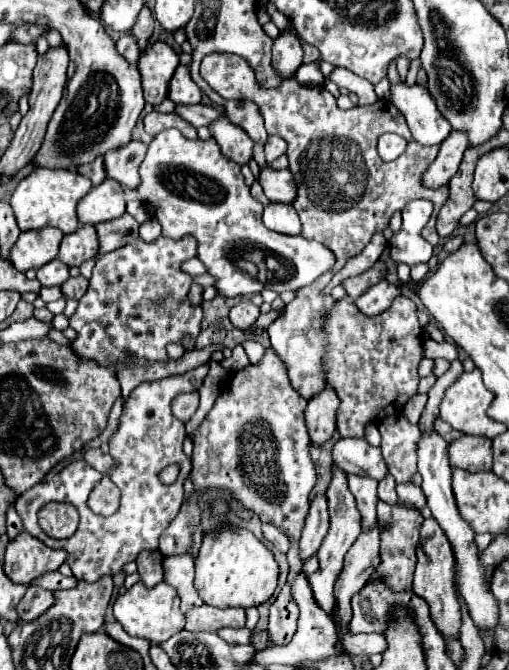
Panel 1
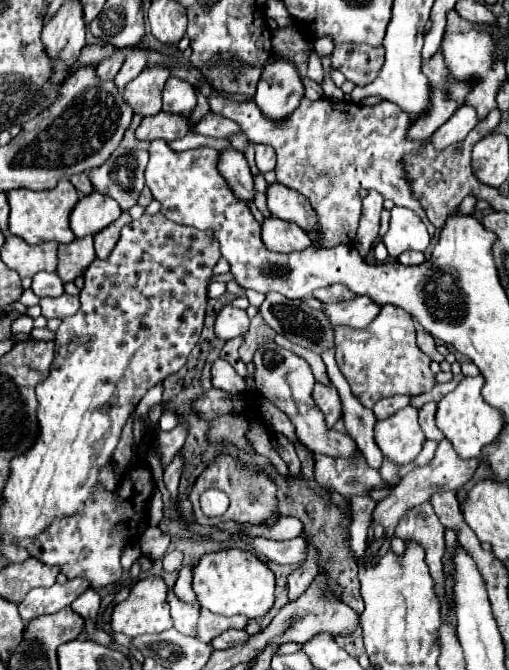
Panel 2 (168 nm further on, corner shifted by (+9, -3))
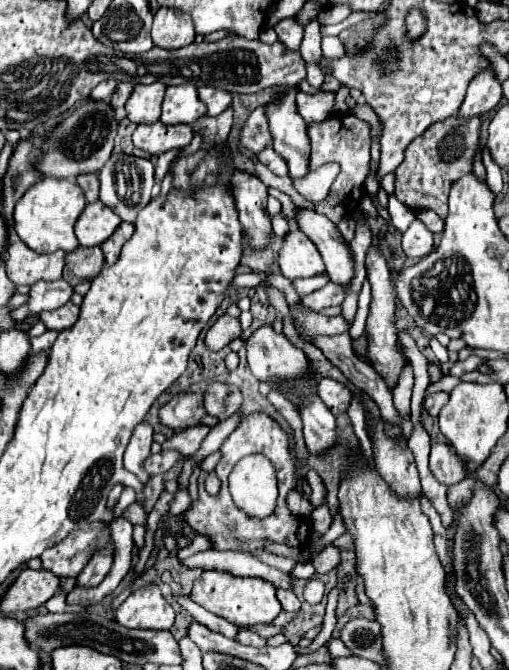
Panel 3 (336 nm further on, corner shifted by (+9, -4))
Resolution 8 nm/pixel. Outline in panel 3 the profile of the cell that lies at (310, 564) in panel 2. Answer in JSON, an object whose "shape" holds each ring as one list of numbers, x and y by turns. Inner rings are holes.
{"shape":[[278,590,276,596,278,596,278,600,286,612,298,612,300,610,300,600,296,598,296,594,292,590]]}

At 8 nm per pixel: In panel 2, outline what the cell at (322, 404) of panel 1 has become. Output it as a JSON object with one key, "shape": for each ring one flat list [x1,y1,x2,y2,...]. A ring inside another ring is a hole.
{"shape":[[322,383,314,385,314,403,326,417,326,427,334,427,334,423,342,417,342,405,338,391,334,387,326,387]]}

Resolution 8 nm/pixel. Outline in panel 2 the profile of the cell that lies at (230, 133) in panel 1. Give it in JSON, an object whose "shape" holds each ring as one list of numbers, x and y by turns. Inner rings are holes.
{"shape":[[236,149,220,151,218,171,232,187,236,197,240,197,242,201,254,199,254,179,242,151,236,151]]}

